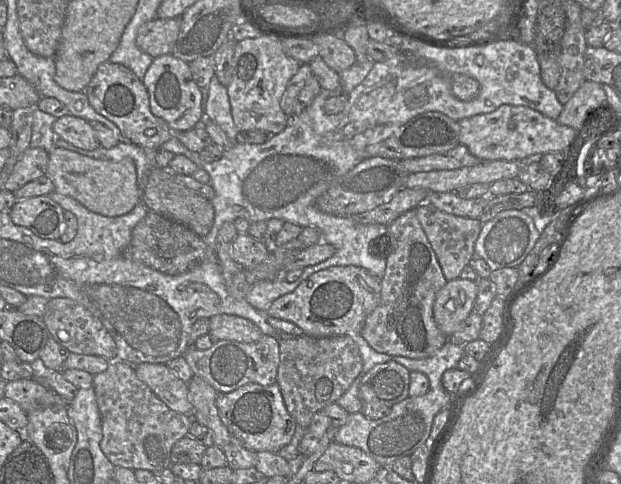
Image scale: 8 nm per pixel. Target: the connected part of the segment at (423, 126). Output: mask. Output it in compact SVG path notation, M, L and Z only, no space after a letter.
M441 112L422 113L399 126L388 138L366 148L367 158L383 157L393 160L446 154L460 144L460 125Z

